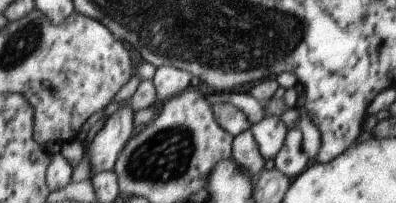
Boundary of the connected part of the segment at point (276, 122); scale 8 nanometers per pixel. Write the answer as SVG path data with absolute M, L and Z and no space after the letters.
M266 115L264 118L249 128L258 147L258 152L265 162L274 160L279 150L283 147L287 128L278 117Z

